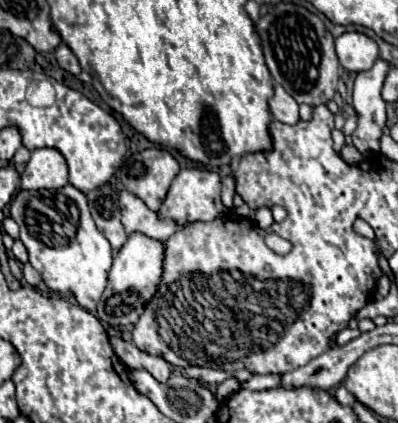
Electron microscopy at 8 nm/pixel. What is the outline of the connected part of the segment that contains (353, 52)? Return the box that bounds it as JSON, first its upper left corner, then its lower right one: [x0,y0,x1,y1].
[334,32,378,72]

